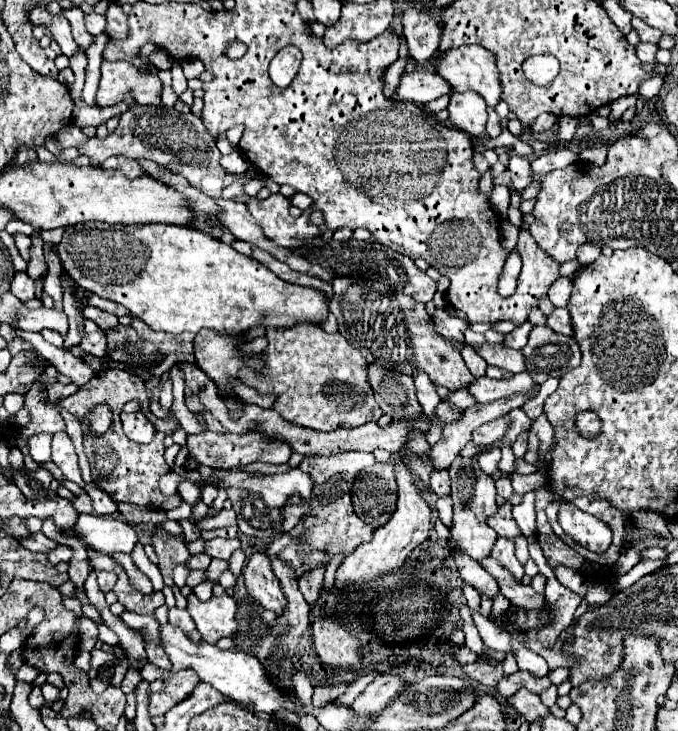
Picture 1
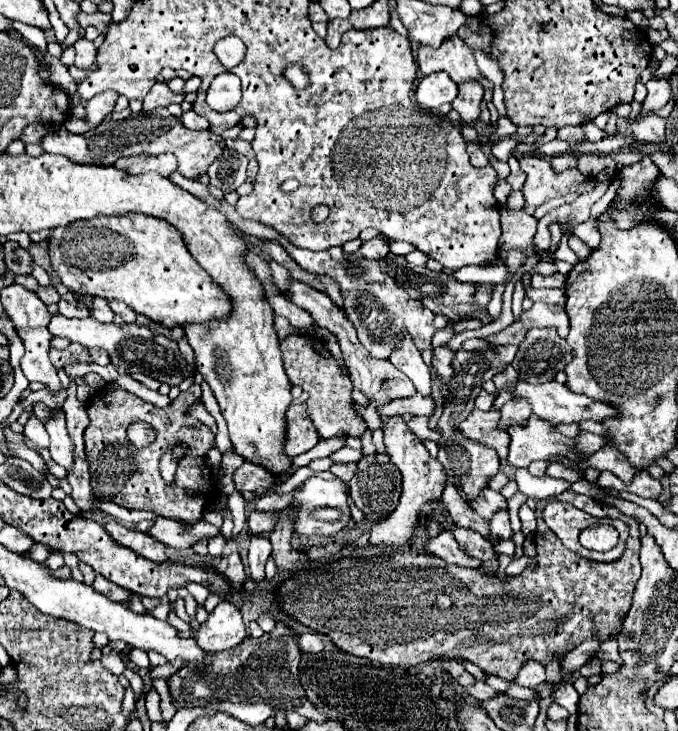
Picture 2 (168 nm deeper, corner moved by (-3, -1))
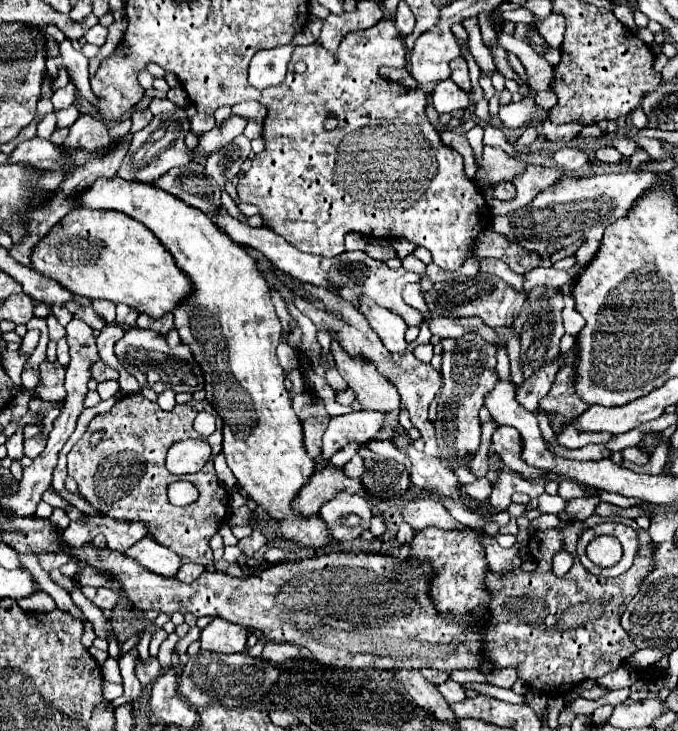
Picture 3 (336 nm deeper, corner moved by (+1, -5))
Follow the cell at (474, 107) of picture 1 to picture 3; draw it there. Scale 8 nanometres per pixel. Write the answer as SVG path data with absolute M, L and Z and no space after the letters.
M458 57L450 63L450 69L452 69L452 81L458 83L458 87L464 87L464 91L472 93L470 91L470 79L468 79L468 65L466 65L466 59L464 57Z

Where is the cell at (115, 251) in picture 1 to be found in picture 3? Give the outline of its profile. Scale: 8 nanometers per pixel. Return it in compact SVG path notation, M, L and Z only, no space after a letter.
M76 207L32 249L32 265L70 293L88 299L126 303L140 313L160 319L190 291L190 281L178 271L166 247L136 219L112 209Z

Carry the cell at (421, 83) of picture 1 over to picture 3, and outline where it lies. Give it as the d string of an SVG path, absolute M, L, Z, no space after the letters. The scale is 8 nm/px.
M452 79L440 81L432 93L434 99L434 109L438 113L452 113L456 109L470 109L474 105L470 93L462 91Z

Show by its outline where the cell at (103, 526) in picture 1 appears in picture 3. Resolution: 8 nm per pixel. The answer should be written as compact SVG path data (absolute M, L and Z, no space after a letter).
M148 537L134 543L126 551L126 555L138 561L146 571L162 577L174 577L182 567L182 559L174 551L170 551L168 547L160 547L158 543L152 543L152 539Z

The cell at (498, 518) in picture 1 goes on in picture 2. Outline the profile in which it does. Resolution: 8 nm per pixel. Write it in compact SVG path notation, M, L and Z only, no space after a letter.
M484 489L482 495L480 495L476 501L470 503L470 507L472 507L482 519L490 521L494 513L498 513L498 511L502 511L502 509L508 509L508 501L506 501L500 493L496 493L496 491L492 491L492 489Z

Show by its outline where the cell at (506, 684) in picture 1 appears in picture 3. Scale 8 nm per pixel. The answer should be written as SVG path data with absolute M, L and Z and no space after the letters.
M446 679L444 683L440 683L440 685L436 685L438 687L438 691L440 691L440 695L448 701L448 703L456 703L456 701L464 701L464 687L460 685L460 683L454 683L454 681L450 681L450 679Z

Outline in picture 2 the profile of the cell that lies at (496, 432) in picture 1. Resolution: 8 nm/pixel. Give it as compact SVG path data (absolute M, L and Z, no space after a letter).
M506 403L500 409L500 421L498 421L498 429L508 431L508 427L516 425L516 423L524 423L528 417L532 415L532 407L528 407L526 403Z

